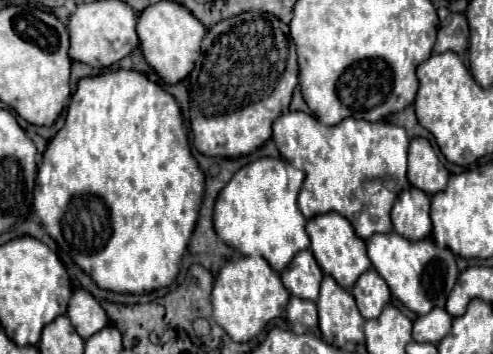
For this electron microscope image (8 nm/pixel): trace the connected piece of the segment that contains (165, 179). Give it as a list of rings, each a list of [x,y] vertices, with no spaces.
[[[117,69],[79,81],[67,107],[65,125],[43,153],[33,189],[33,209],[59,249],[101,289],[149,293],[175,281],[199,215],[203,189],[205,175],[191,155],[175,97],[139,71]]]

